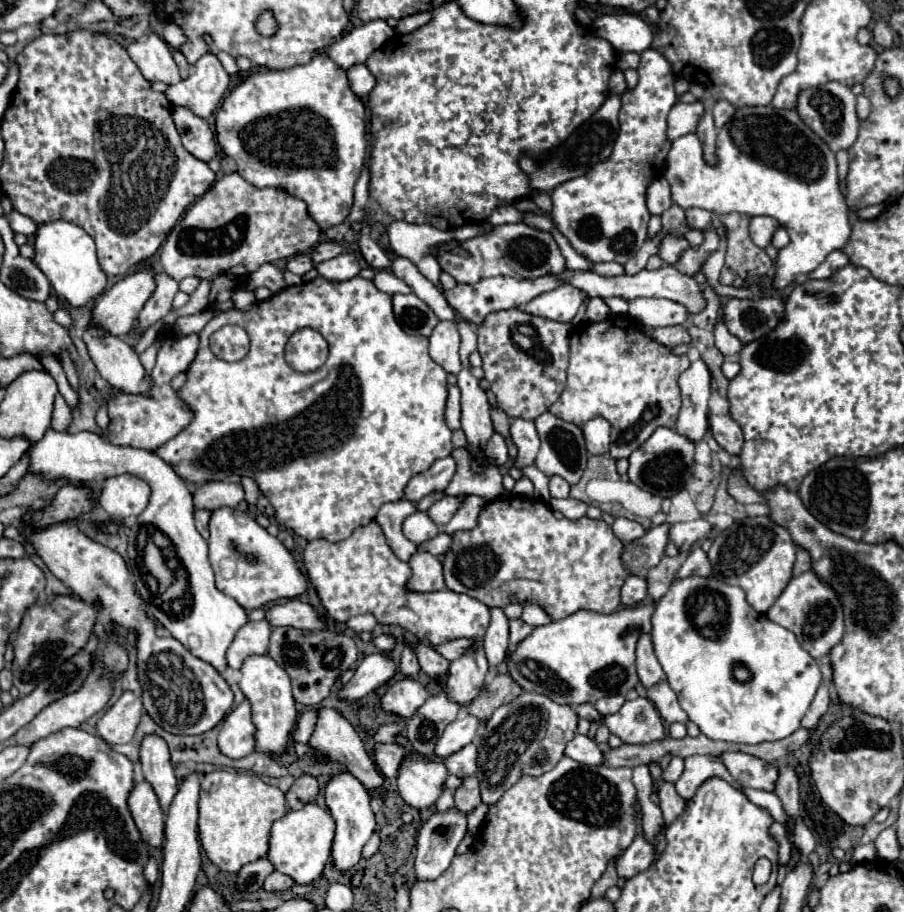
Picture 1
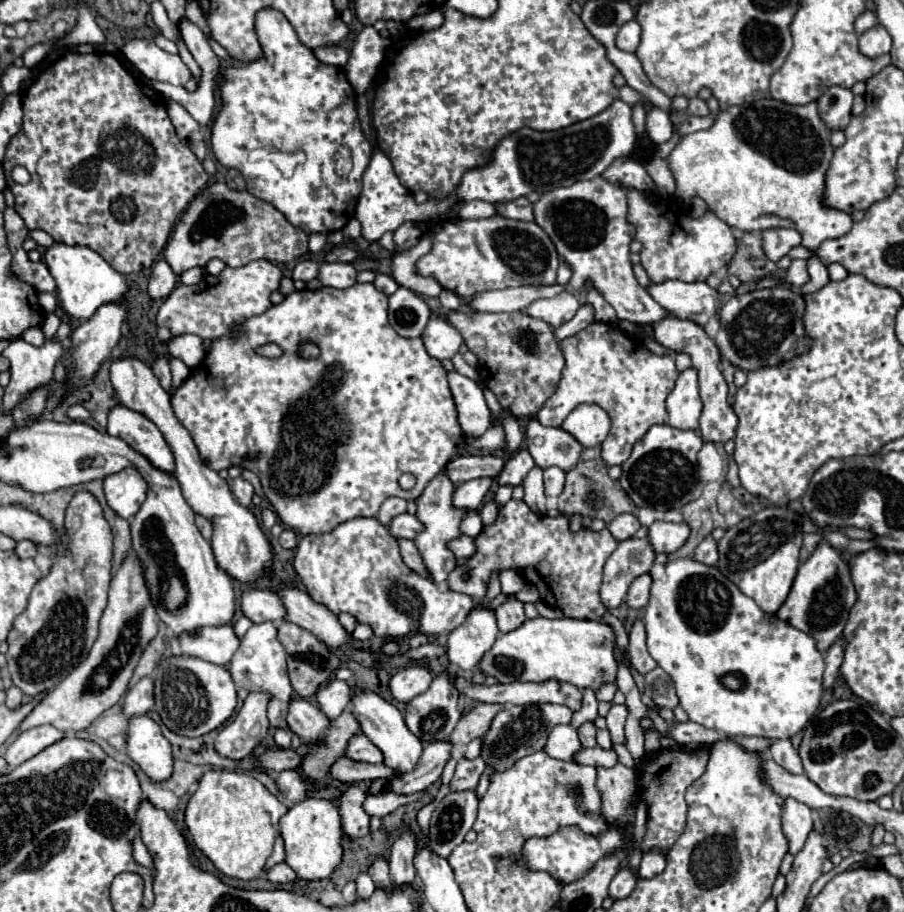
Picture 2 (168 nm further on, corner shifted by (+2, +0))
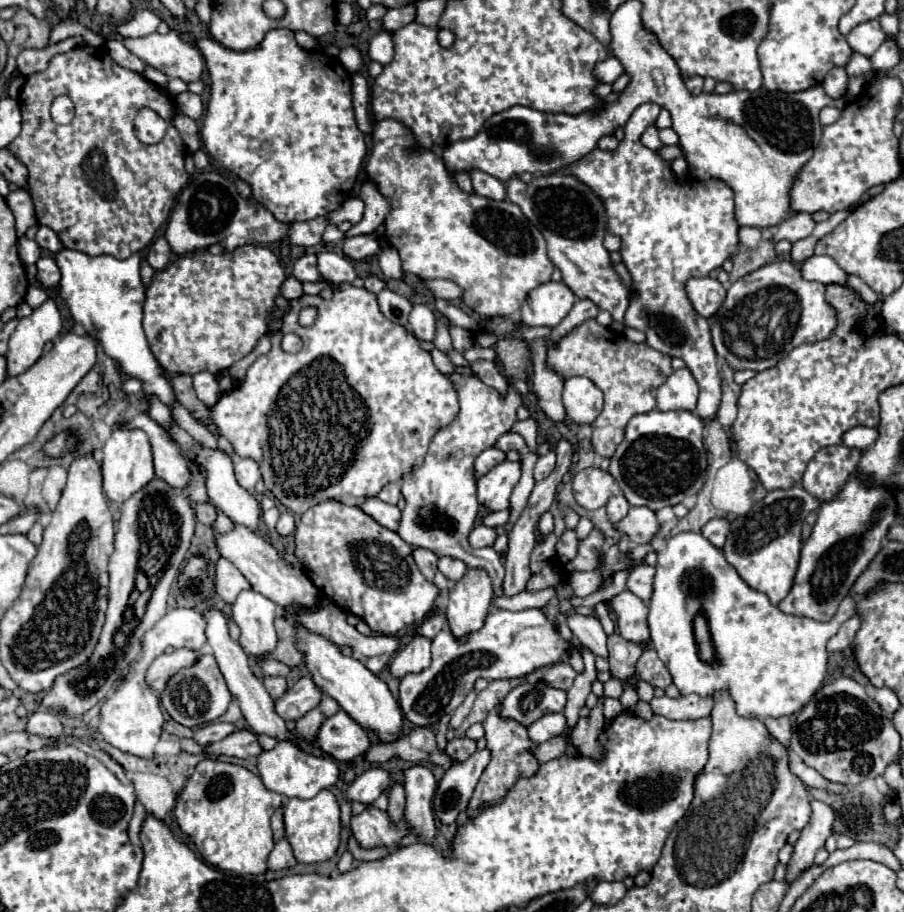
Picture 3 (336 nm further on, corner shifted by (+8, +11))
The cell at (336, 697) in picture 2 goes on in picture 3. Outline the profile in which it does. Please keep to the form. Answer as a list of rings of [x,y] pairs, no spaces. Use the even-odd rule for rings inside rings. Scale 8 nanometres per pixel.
[[[304,676],[284,694],[284,698],[274,700],[274,710],[282,720],[298,720],[308,710],[312,710],[320,702],[320,698],[322,692],[316,688],[312,678]]]

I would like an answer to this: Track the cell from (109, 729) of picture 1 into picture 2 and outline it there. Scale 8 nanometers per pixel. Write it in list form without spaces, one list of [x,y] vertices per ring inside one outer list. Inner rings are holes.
[[[144,677],[142,681],[138,681],[126,693],[122,713],[126,717],[134,717],[134,715],[140,715],[140,713],[150,711],[154,707],[154,693],[152,693],[152,689],[154,689],[154,685],[152,685],[152,679],[150,677]]]

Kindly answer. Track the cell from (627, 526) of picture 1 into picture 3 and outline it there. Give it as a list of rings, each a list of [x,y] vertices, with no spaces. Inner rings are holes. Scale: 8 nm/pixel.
[[[612,496],[612,498],[608,500],[608,504],[606,504],[608,520],[610,520],[612,524],[620,522],[620,520],[628,514],[628,508],[630,508],[630,504],[626,502],[626,498],[624,498],[624,496]]]

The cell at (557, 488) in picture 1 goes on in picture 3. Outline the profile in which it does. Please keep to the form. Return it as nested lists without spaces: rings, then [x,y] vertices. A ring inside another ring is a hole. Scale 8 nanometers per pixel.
[[[550,450],[546,456],[538,458],[538,464],[534,468],[534,480],[536,482],[544,480],[554,470],[554,466],[556,466],[556,454],[554,454],[554,450]]]

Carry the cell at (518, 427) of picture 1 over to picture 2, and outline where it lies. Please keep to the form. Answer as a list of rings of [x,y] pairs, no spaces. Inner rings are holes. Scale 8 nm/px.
[[[520,449],[516,455],[512,455],[506,461],[506,465],[504,465],[504,469],[502,469],[500,477],[498,477],[498,483],[502,483],[502,485],[514,485],[516,487],[516,485],[522,483],[522,479],[526,477],[526,473],[532,467],[534,467],[534,459],[530,457],[528,449]]]

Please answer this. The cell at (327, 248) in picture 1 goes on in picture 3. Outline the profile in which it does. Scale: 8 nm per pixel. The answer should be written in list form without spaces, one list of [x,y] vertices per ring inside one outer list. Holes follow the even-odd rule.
[[[376,236],[344,238],[344,254],[352,260],[364,260],[364,258],[376,256],[380,250],[382,250],[382,246]]]

